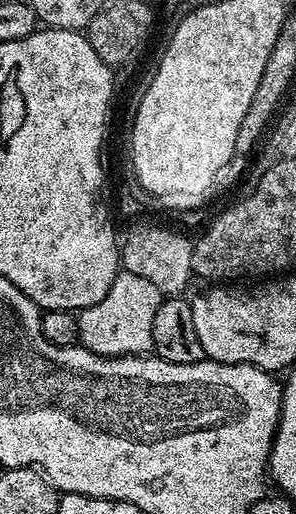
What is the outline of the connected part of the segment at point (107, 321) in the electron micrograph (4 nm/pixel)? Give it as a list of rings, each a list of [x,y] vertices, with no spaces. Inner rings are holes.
[[[120,271],[113,286],[109,286],[109,294],[105,294],[101,302],[78,313],[78,343],[89,351],[98,352],[100,356],[108,358],[124,354],[150,353],[153,342],[153,314],[157,314],[164,299],[164,293],[159,292],[153,282],[148,282],[138,274]]]

